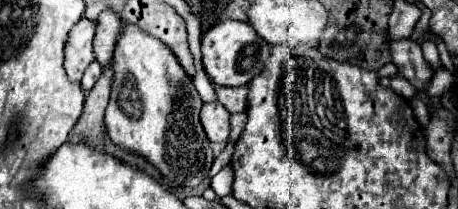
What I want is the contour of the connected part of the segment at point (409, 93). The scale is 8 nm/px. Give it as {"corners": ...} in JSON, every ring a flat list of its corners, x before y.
{"corners":[[399,75,392,77,390,88,405,99,411,99,416,95,415,88]]}

